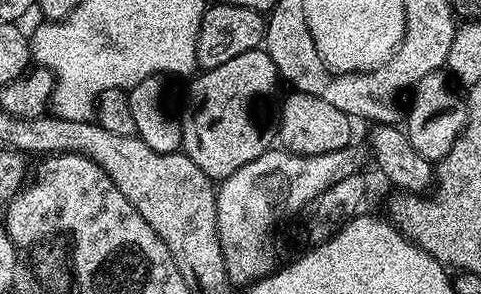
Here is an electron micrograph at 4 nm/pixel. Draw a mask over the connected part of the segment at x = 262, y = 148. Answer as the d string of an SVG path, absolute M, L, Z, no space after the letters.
M264 48L231 56L227 64L219 64L219 68L198 73L193 80L185 94L185 107L179 113L181 150L191 160L195 160L199 168L203 168L205 175L214 180L226 178L231 176L231 172L243 168L243 164L251 164L251 160L270 150L279 134L279 118L275 113L279 106L279 75L271 56Z

